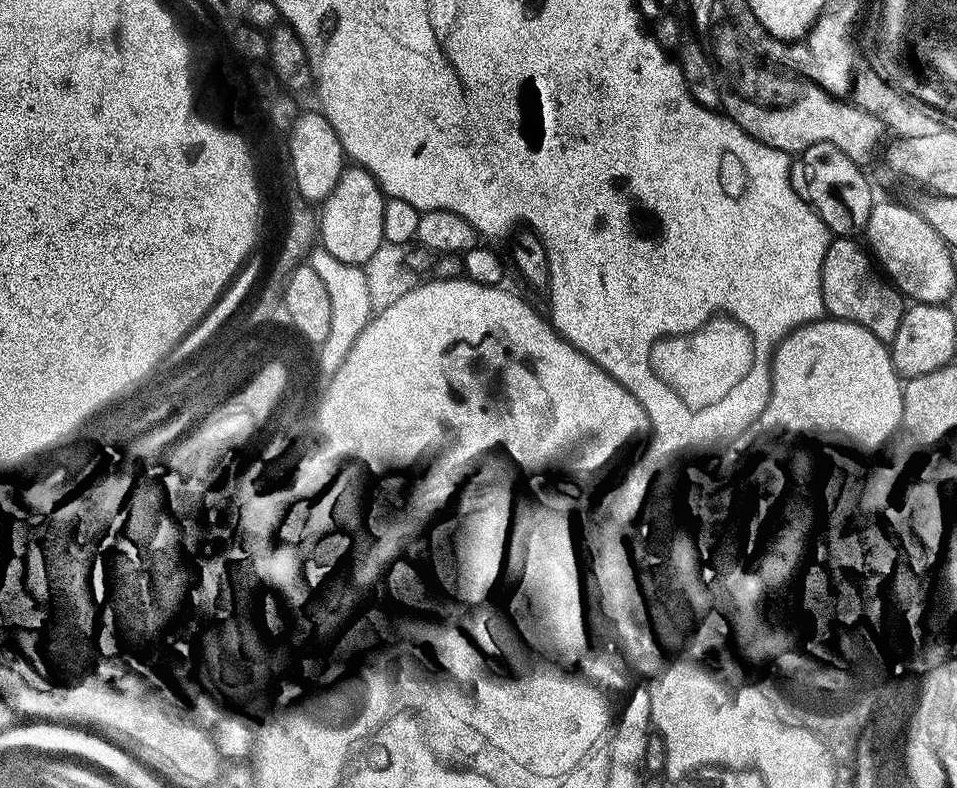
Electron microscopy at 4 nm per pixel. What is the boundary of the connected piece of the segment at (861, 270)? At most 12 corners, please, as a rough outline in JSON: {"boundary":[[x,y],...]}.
{"boundary":[[853,237],[823,254],[825,313],[891,343],[906,307]]}

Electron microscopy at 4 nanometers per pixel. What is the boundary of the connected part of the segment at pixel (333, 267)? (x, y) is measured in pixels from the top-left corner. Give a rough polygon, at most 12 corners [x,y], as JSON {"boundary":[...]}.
{"boundary":[[311,249],[330,298],[318,368],[331,374],[372,319],[365,271]]}

